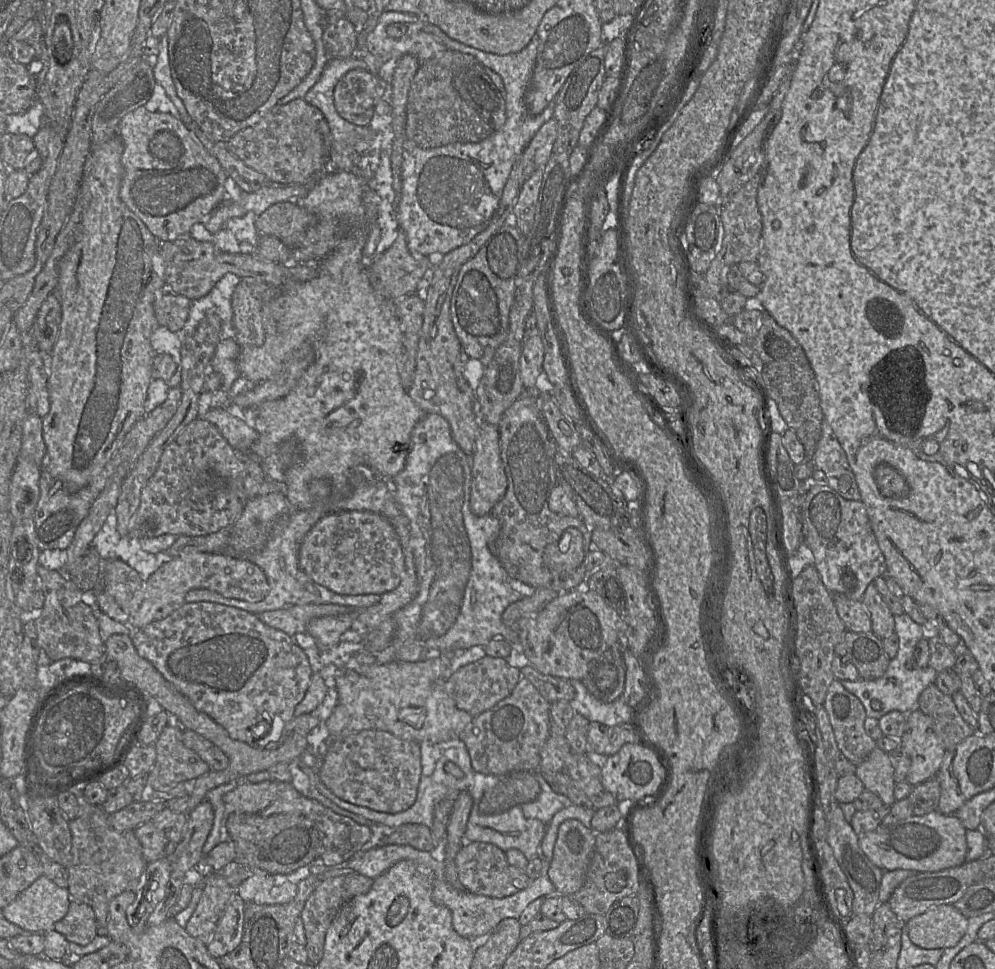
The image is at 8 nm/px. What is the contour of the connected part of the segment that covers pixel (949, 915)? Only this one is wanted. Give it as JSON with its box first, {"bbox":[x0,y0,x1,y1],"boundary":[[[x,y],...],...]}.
{"bbox":[907,904,968,949],"boundary":[[[952,904],[934,906],[907,921],[908,935],[923,949],[946,949],[957,945],[968,927],[966,918]]]}

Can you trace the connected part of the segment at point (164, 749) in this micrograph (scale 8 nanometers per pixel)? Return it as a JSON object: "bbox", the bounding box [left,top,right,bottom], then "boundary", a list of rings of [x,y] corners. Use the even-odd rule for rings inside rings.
{"bbox":[147,726,211,790],"boundary":[[[166,726],[154,743],[156,760],[147,774],[148,790],[167,789],[211,770],[196,752],[185,747],[181,741],[183,730]]]}

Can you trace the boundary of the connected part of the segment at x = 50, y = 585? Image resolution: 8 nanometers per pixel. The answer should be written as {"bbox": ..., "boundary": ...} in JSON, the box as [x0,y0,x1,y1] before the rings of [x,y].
{"bbox":[34,564,106,663],"boundary":[[[38,564],[38,583],[45,595],[42,609],[34,615],[37,645],[52,661],[63,658],[93,663],[106,656],[104,640],[93,607],[83,601],[83,592],[63,571],[46,569]]]}

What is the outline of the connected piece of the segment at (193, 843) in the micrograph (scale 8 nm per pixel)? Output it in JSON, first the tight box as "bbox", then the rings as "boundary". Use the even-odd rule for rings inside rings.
{"bbox":[167,800,214,873],"boundary":[[[206,800],[189,812],[184,836],[177,843],[174,852],[167,857],[172,871],[186,873],[203,857],[202,849],[213,821],[214,810],[211,803]]]}

